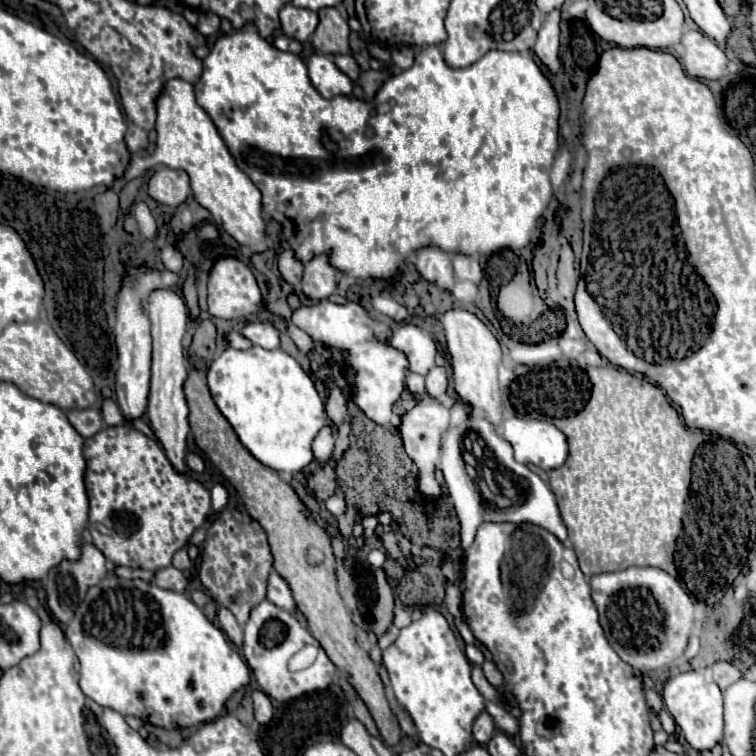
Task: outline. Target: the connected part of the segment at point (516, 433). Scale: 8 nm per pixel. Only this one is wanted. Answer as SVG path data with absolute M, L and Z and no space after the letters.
M512 417L506 419L502 423L502 435L506 441L510 441L510 445L514 447L514 459L520 463L532 463L544 471L554 471L558 467L562 467L562 463L566 463L568 459L568 439L566 435L554 427L552 423L534 419L534 417Z

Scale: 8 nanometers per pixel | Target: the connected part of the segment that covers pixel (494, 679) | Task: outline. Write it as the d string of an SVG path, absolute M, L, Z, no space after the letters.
M484 661L484 663L482 663L482 671L484 671L486 679L488 679L494 687L504 685L504 675L498 671L498 667L496 667L492 661Z

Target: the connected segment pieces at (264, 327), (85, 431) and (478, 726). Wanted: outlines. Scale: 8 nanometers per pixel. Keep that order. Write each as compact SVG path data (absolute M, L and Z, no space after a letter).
M248 323L242 333L254 343L264 349L278 349L280 347L280 331L272 323Z
M90 407L90 409L72 409L72 411L66 411L66 415L68 415L68 421L72 423L72 427L82 437L96 435L102 429L102 415L94 407Z
M482 711L474 723L474 741L480 743L480 745L486 745L492 735L496 733L496 727L494 727L494 719L490 719L490 715L486 715L486 711Z

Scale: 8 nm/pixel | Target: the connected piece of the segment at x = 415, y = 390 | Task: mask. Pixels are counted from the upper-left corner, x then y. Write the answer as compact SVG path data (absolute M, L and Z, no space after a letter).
M410 373L408 379L406 379L406 387L412 395L422 395L426 393L426 385L424 385L424 375L414 375Z

